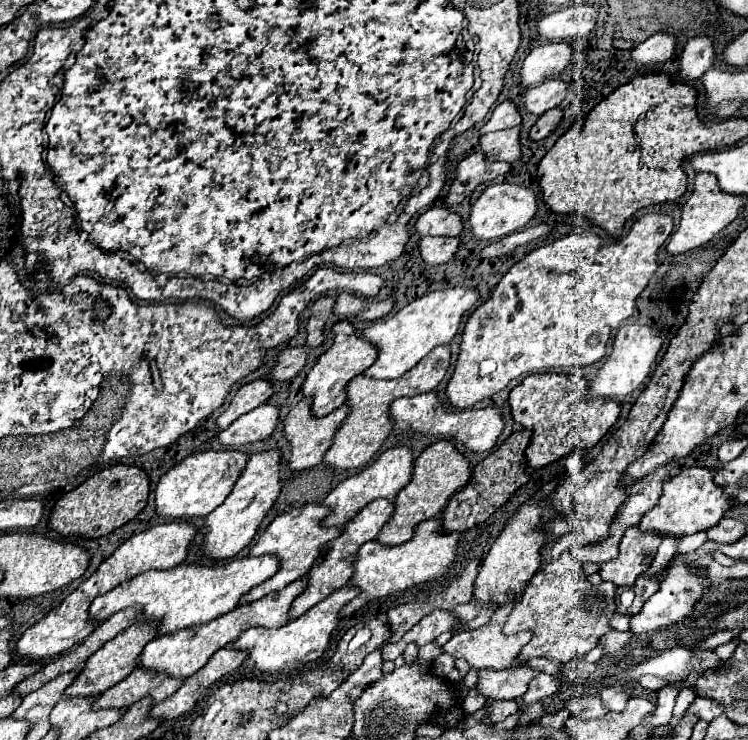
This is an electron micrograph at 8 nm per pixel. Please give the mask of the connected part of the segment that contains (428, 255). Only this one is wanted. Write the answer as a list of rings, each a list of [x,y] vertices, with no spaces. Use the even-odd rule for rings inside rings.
[[[423,236],[419,242],[421,256],[427,264],[445,264],[459,250],[459,238],[433,238]]]

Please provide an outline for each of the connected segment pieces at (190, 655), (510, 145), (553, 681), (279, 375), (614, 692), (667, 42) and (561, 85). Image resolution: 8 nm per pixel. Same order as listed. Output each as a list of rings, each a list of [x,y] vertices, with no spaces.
[[[301,578],[301,580],[295,580],[291,582],[289,586],[285,586],[283,590],[279,592],[273,592],[261,600],[255,600],[255,602],[249,602],[249,604],[243,604],[207,624],[199,624],[199,626],[193,626],[193,628],[185,628],[185,630],[177,630],[173,634],[161,634],[159,638],[151,640],[143,654],[141,654],[141,668],[147,668],[147,670],[159,670],[159,672],[167,672],[169,676],[175,676],[175,678],[189,678],[191,674],[195,674],[197,670],[201,670],[207,660],[223,646],[231,644],[233,640],[237,640],[241,636],[241,632],[253,628],[253,626],[263,626],[263,628],[281,628],[285,626],[291,616],[289,616],[289,608],[293,604],[293,600],[307,588],[307,578]]]
[[[519,126],[499,132],[489,132],[481,136],[479,144],[481,152],[489,158],[489,162],[515,162],[521,156],[521,142],[519,142]]]
[[[537,674],[531,682],[529,682],[529,690],[523,694],[523,700],[527,704],[533,704],[533,702],[539,702],[555,692],[559,692],[561,688],[561,682],[555,678],[555,676],[549,676],[549,674]]]
[[[293,346],[293,348],[285,348],[279,358],[277,358],[277,364],[275,368],[271,370],[269,374],[269,380],[291,380],[295,378],[303,366],[307,362],[307,352],[303,346]]]
[[[607,687],[600,693],[602,703],[610,711],[621,711],[625,708],[629,695],[616,687]]]
[[[659,32],[659,34],[651,36],[649,40],[645,40],[643,44],[639,44],[633,50],[631,58],[637,64],[659,64],[659,62],[669,60],[675,54],[675,50],[677,50],[675,46],[677,46],[677,38],[673,34]]]
[[[545,80],[539,86],[531,86],[525,92],[525,108],[541,116],[551,108],[557,108],[567,96],[567,84],[563,80]]]

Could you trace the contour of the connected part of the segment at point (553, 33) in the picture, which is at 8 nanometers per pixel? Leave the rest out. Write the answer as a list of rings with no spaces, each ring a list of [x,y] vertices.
[[[571,4],[559,12],[545,16],[537,30],[547,40],[573,40],[587,36],[597,22],[597,10],[589,4]]]

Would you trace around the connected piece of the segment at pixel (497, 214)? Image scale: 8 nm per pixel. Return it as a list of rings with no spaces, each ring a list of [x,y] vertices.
[[[493,184],[489,186],[473,204],[469,224],[479,240],[495,240],[503,238],[519,228],[523,228],[537,212],[537,196],[531,188],[519,186],[519,184]]]

